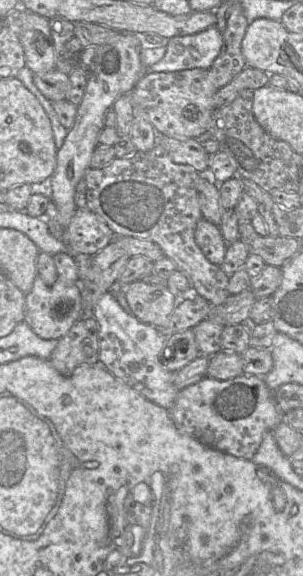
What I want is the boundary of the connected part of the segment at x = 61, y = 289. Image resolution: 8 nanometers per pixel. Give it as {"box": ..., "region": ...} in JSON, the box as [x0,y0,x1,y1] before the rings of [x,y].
{"box":[24,276,83,340],"region":[[[37,276],[31,291],[25,295],[25,317],[24,321],[42,339],[59,340],[72,326],[83,317],[83,301],[81,286],[79,284],[67,284],[57,279],[52,286],[47,286],[45,282]]]}

